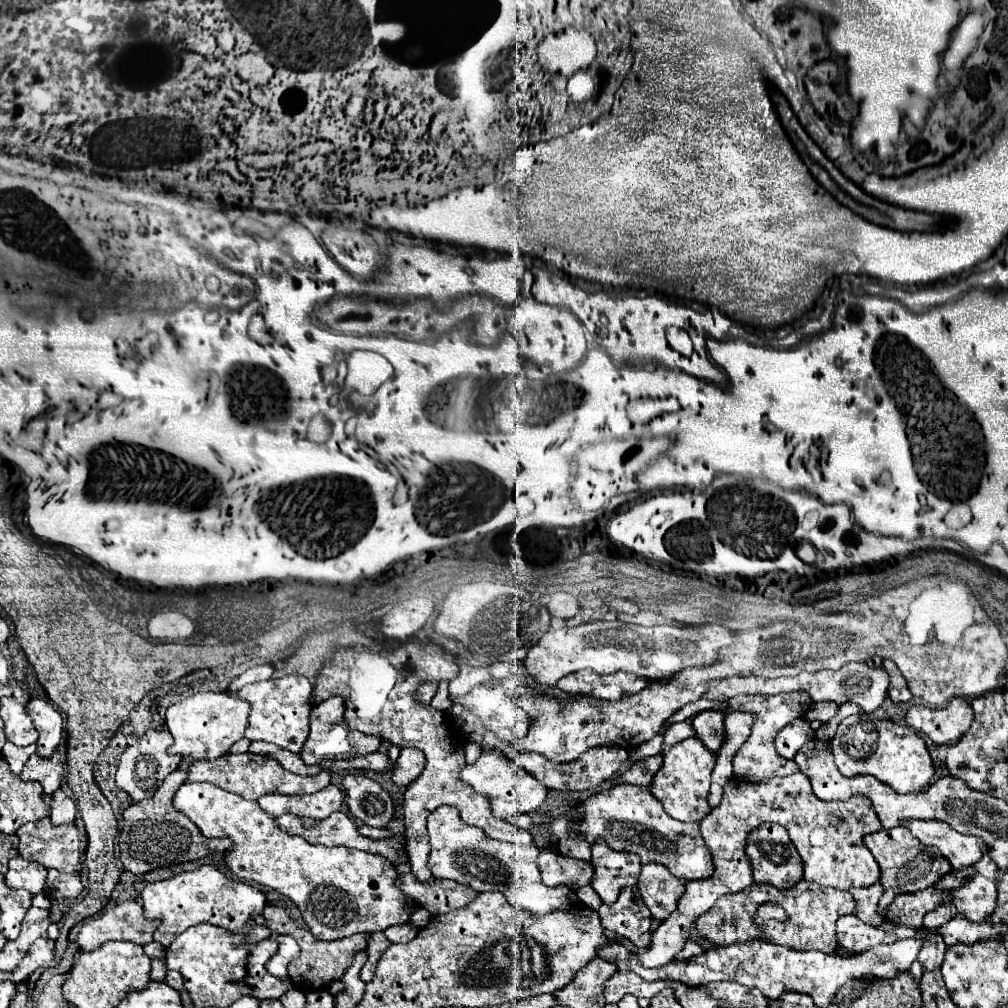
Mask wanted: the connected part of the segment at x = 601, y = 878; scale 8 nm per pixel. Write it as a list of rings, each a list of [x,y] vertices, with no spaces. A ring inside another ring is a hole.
[[[605,844],[593,846],[593,882],[591,886],[605,904],[613,904],[625,886],[635,886],[641,870],[635,854],[615,852]]]

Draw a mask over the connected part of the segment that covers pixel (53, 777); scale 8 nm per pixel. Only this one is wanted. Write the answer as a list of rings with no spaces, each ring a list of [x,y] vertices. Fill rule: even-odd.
[[[53,752],[49,758],[41,758],[39,754],[33,754],[23,772],[19,774],[25,782],[41,782],[45,794],[53,794],[63,780],[63,764],[59,760],[59,754]]]

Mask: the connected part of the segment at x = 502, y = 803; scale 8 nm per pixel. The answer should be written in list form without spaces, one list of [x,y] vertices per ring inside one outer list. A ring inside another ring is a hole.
[[[483,750],[475,764],[465,766],[461,770],[461,778],[463,778],[463,782],[469,782],[477,792],[489,796],[493,814],[495,814],[495,818],[501,818],[501,820],[521,814],[521,812],[529,814],[531,810],[537,810],[547,798],[547,788],[541,786],[523,768],[519,768],[513,760],[503,756],[499,750]]]

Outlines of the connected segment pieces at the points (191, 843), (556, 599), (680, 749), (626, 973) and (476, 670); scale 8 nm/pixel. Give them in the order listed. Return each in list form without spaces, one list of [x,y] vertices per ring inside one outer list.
[[[177,768],[169,774],[163,786],[147,800],[131,804],[123,812],[123,830],[119,838],[121,862],[133,874],[145,874],[155,868],[193,862],[197,858],[205,858],[207,854],[223,854],[233,850],[233,842],[229,838],[205,838],[199,828],[181,812],[173,808],[173,796],[177,788],[187,780],[187,770]]]
[[[555,592],[549,596],[547,610],[555,618],[573,618],[579,612],[579,602],[569,592]]]
[[[687,738],[685,742],[665,750],[665,762],[651,782],[651,792],[663,804],[665,812],[671,818],[699,824],[711,812],[707,796],[709,796],[711,772],[715,768],[715,760],[717,758],[703,746],[699,738]]]
[[[619,970],[609,984],[605,986],[605,1000],[617,1004],[625,994],[631,994],[635,998],[651,998],[653,994],[657,994],[659,990],[663,990],[669,982],[665,980],[657,980],[657,982],[647,982],[641,976],[637,976],[631,970]]]
[[[459,662],[459,668],[461,668],[461,674],[455,680],[451,680],[451,684],[449,684],[449,694],[453,698],[463,696],[463,694],[471,692],[475,686],[493,680],[493,676],[487,672],[485,666],[469,666],[469,664]]]

